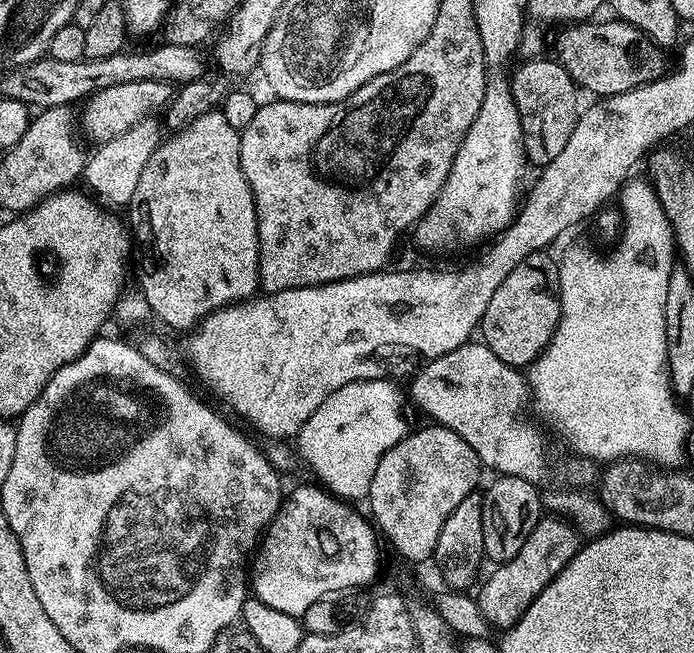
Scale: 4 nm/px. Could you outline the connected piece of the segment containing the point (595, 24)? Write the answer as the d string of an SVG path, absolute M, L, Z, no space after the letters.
M619 18L593 19L591 22L568 22L556 36L555 59L570 74L581 89L593 92L593 97L603 98L629 92L639 84L648 84L665 75L665 49L649 40L634 26Z

